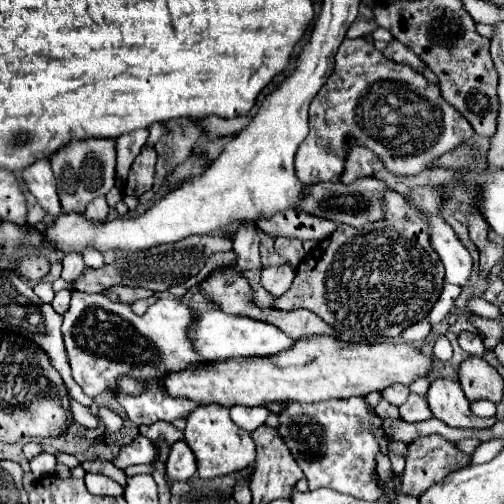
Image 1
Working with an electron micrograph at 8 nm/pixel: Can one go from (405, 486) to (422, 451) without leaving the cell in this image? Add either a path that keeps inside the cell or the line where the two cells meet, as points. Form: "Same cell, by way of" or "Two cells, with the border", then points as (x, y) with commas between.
Same cell, by way of (410, 459)

